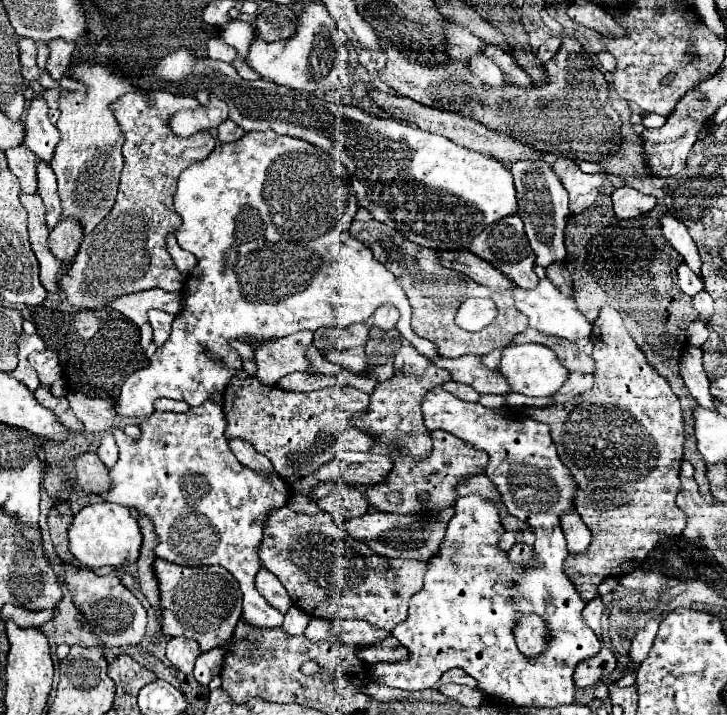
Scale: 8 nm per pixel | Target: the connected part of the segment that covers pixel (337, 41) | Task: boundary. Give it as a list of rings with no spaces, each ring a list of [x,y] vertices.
[[[310,1],[304,5],[304,15],[298,17],[298,31],[290,39],[268,43],[254,35],[248,47],[246,65],[254,69],[260,77],[278,85],[286,85],[290,89],[308,93],[326,93],[336,87],[352,89],[356,85],[356,81],[350,75],[348,57],[350,49],[346,45],[346,37],[332,21],[328,9],[318,1]]]

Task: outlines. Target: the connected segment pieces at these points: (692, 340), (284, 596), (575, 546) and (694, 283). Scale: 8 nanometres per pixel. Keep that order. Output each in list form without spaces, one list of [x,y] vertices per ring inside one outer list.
[[[692,321],[688,329],[688,343],[694,347],[702,347],[708,339],[708,327],[702,321]]]
[[[260,569],[258,571],[258,575],[256,575],[256,589],[280,613],[286,613],[288,607],[292,605],[288,593],[284,589],[284,585],[272,573],[268,573],[266,569]]]
[[[576,511],[564,515],[562,529],[564,529],[566,541],[568,541],[568,551],[570,553],[584,553],[588,549],[592,533],[590,533],[590,529],[586,527],[586,523],[580,519],[580,515]]]
[[[680,265],[680,267],[678,267],[678,285],[680,285],[680,289],[682,289],[686,295],[690,295],[690,297],[698,295],[700,289],[704,289],[702,281],[688,269],[688,265]]]

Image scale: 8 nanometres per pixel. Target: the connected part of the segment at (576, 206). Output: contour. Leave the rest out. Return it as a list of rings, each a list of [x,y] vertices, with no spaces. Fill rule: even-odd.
[[[558,159],[552,165],[554,173],[566,187],[570,195],[570,213],[582,213],[586,207],[594,203],[600,193],[610,193],[612,187],[622,187],[624,181],[616,175],[586,175],[572,161]]]

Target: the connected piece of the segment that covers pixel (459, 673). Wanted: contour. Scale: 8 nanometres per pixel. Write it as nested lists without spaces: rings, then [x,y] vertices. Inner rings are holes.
[[[454,667],[454,669],[448,669],[442,677],[440,677],[440,681],[436,683],[438,687],[440,685],[448,685],[448,683],[456,683],[456,685],[468,685],[468,687],[472,687],[472,689],[476,689],[478,687],[478,683],[464,671],[464,669],[460,669],[460,667]]]

